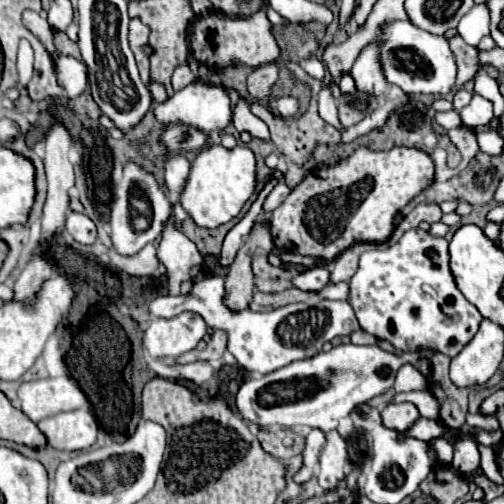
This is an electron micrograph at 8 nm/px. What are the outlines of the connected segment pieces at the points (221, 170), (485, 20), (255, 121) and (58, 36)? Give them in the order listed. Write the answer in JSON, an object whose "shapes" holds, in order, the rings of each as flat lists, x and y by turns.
{"shapes":[[[207,146,201,152,197,152,191,174,187,180,185,190,181,192,181,204,189,212,189,216,195,220,197,226,203,228,217,228,229,220,233,220,243,204,251,198,257,186,257,162,255,154,247,146,235,146,233,150,227,150,223,146]],[[475,4,459,22,457,32,461,34,461,38,471,44,477,46,479,40,483,36,489,34,489,8,485,4]],[[239,98,237,106,233,108,233,124,235,124,235,128,237,128,239,132,247,130,247,132,251,132,255,138,269,140,269,130,267,130,267,126,265,126,265,122,259,120,259,118,249,110,249,104,247,104,243,98]],[[55,32,55,50,59,54,71,54,71,56,79,56,79,48,75,42,71,42,67,38,65,32]]]}

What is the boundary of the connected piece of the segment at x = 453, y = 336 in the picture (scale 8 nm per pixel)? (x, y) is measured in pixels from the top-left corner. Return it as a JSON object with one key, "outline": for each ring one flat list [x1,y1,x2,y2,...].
{"outline":[[407,230,401,240,383,250,367,250,361,254,359,270,349,280,349,304,355,310,355,316,361,328,379,340,389,340,397,350,409,352,417,348,433,348,447,356,455,356,479,330,483,316,479,310,459,292,449,270,449,252,447,240,435,238,425,230]]}

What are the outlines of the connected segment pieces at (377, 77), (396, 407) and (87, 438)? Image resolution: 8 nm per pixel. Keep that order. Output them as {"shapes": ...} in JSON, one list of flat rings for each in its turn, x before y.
{"shapes":[[[369,44,357,58,357,62,351,68,351,78,355,80,357,92,363,94,373,94,379,102,383,100,385,92,387,92,387,82,385,76,381,72,381,64,379,64,379,48,377,44]],[[403,402,403,404,387,404,381,412,383,416,383,424,387,428,395,428,395,430,409,430,417,418,419,418,419,410,415,404]],[[89,410,61,412,57,416,41,420,37,428,47,438,47,444,51,448,65,452,91,448,95,444,95,436,99,430,95,416]]]}

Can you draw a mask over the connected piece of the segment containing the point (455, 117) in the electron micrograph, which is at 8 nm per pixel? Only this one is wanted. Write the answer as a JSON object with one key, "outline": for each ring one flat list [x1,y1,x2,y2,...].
{"outline":[[451,110,451,112,437,112,437,122,443,126,443,128,457,128,457,126,461,126,463,122,461,122,461,116,455,112,455,110]]}

